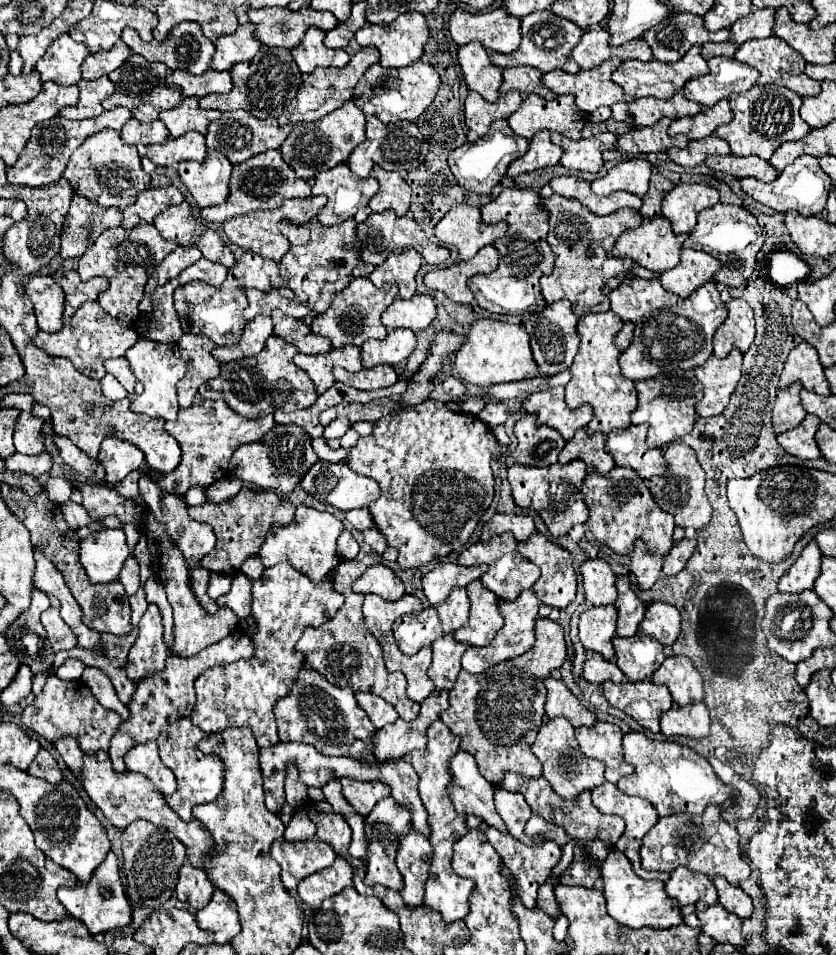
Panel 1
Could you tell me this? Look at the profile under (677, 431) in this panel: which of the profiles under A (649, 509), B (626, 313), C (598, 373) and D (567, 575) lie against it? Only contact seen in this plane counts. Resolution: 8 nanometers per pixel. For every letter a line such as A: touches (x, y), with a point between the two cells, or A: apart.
A: apart
B: touches (654, 377)
C: touches (637, 402)
D: apart

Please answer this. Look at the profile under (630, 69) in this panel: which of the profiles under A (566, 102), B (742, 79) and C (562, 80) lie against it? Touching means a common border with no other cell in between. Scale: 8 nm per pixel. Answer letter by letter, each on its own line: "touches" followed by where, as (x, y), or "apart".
A: apart
B: touches (698, 76)
C: touches (618, 83)

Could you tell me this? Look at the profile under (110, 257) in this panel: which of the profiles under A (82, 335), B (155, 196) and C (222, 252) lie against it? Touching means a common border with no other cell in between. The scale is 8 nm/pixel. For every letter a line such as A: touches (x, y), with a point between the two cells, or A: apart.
A: touches (112, 315)
B: touches (136, 225)
C: touches (164, 236)

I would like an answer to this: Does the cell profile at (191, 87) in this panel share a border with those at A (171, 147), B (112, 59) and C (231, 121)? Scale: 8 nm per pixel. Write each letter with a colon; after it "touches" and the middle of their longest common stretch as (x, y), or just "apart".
A: apart
B: apart
C: apart

